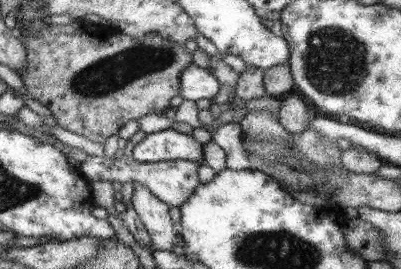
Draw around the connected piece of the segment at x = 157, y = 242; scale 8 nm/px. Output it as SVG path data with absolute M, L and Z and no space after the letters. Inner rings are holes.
M137 180L132 182L134 190L131 201L151 236L152 248L159 251L173 251L173 245L178 244L179 233L175 230L175 223L169 215L170 205L153 195L142 183Z

